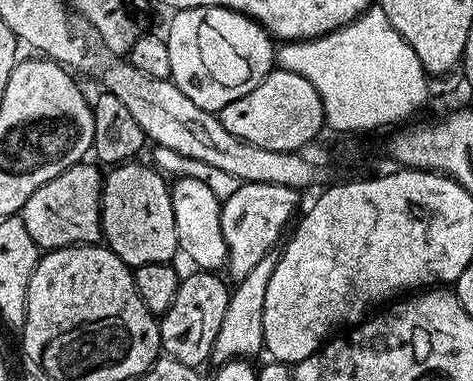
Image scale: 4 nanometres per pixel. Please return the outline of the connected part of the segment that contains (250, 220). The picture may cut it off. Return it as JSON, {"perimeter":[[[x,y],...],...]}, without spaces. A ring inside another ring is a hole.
{"perimeter":[[[245,181],[239,184],[237,191],[222,202],[223,210],[221,211],[221,231],[225,235],[225,243],[227,244],[227,263],[226,272],[231,272],[230,280],[238,283],[241,279],[245,279],[245,275],[249,275],[249,271],[253,271],[253,267],[257,267],[257,263],[261,263],[261,259],[265,259],[265,255],[272,252],[279,241],[279,236],[283,233],[283,228],[291,221],[291,216],[295,213],[295,208],[299,205],[300,190],[293,187],[285,187],[277,183],[253,183]]]}

